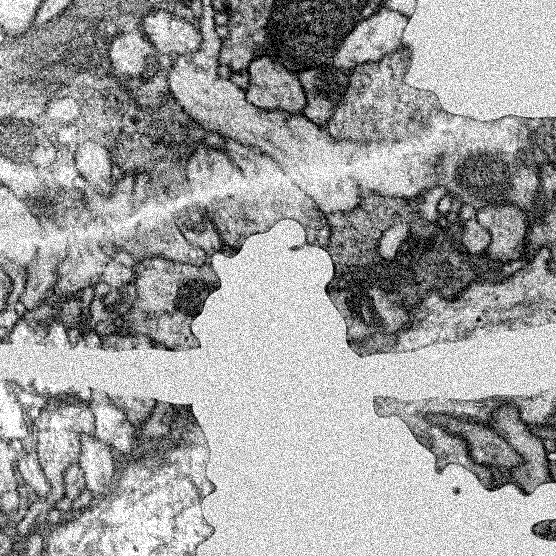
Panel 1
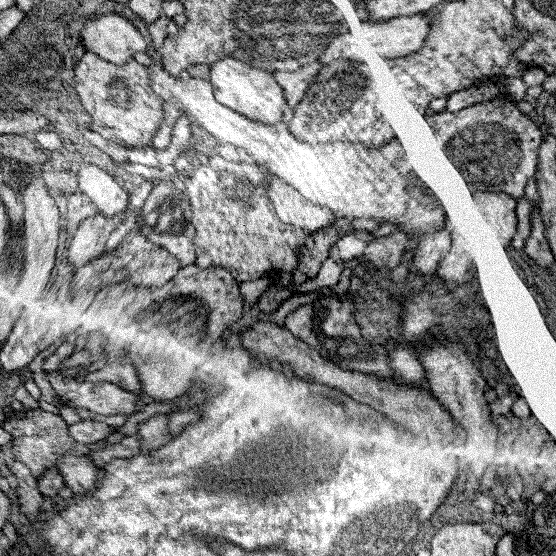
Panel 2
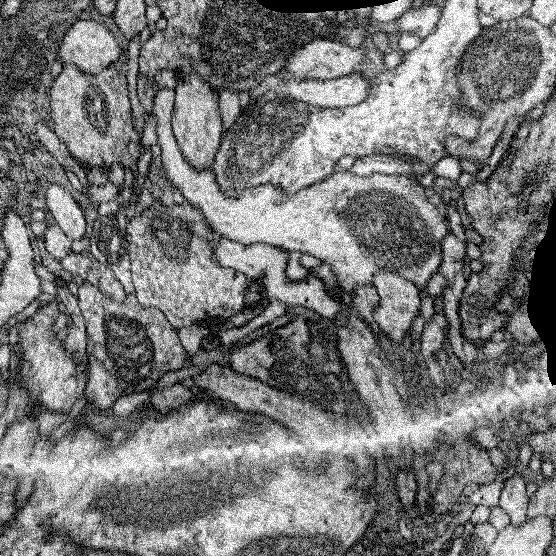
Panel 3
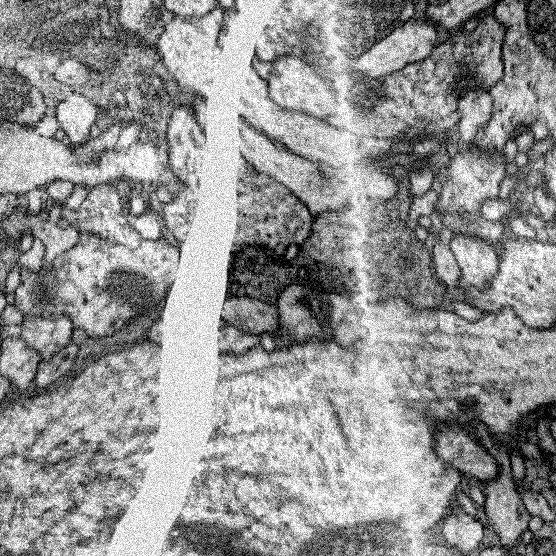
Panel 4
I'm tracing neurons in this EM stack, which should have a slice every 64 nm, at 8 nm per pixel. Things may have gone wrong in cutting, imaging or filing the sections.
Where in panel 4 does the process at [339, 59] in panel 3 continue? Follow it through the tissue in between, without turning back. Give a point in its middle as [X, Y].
[459, 9]

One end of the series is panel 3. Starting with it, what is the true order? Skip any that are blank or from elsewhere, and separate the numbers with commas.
3, 2, 1, 4

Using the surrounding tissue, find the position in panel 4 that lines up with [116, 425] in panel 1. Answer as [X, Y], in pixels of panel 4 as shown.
[21, 365]

